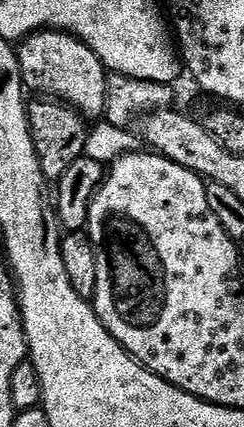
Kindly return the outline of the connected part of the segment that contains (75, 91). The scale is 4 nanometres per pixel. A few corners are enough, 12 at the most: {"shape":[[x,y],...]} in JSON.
{"shape":[[35,31],[16,59],[29,92],[103,116],[109,72],[82,40]]}

